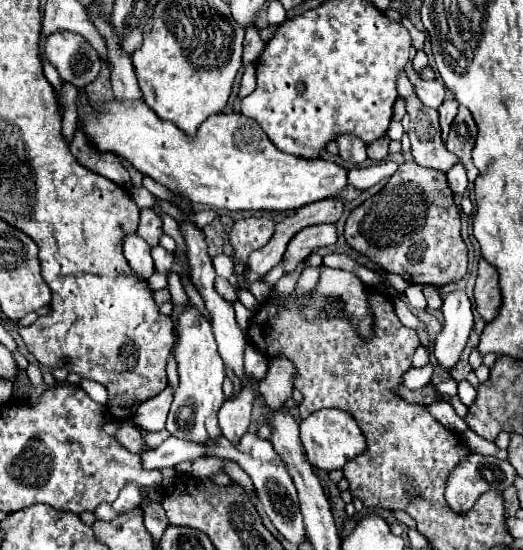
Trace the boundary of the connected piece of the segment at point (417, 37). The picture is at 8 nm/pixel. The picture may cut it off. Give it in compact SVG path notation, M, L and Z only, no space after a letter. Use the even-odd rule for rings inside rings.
M402 18L400 22L408 28L408 32L410 32L410 36L412 36L412 44L414 44L414 48L416 48L416 50L422 50L422 48L424 48L424 40L426 40L424 32L420 32L418 28L414 28L414 24L412 24L408 18Z

